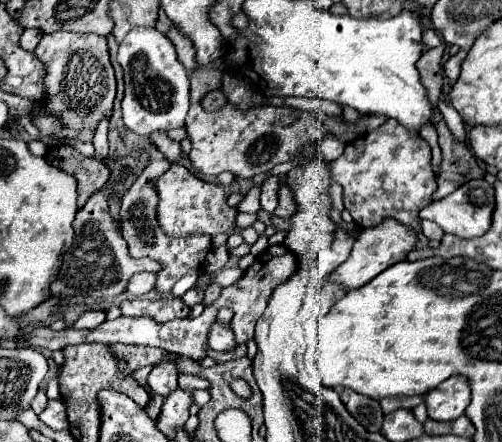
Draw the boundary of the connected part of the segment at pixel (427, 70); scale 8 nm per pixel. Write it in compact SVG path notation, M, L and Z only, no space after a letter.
M446 43L428 50L417 62L417 68L422 83L427 91L431 105L437 105L443 86L442 56L446 50Z

